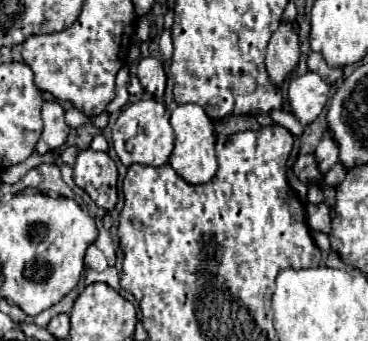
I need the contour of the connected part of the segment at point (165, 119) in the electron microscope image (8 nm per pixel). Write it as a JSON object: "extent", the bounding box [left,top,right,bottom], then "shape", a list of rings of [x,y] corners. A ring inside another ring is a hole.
{"extent":[112,99,174,167],"shape":[[[154,99],[128,105],[112,127],[112,143],[122,165],[126,167],[134,163],[164,165],[174,149],[174,129],[170,127],[170,115],[166,113],[166,107]]]}

